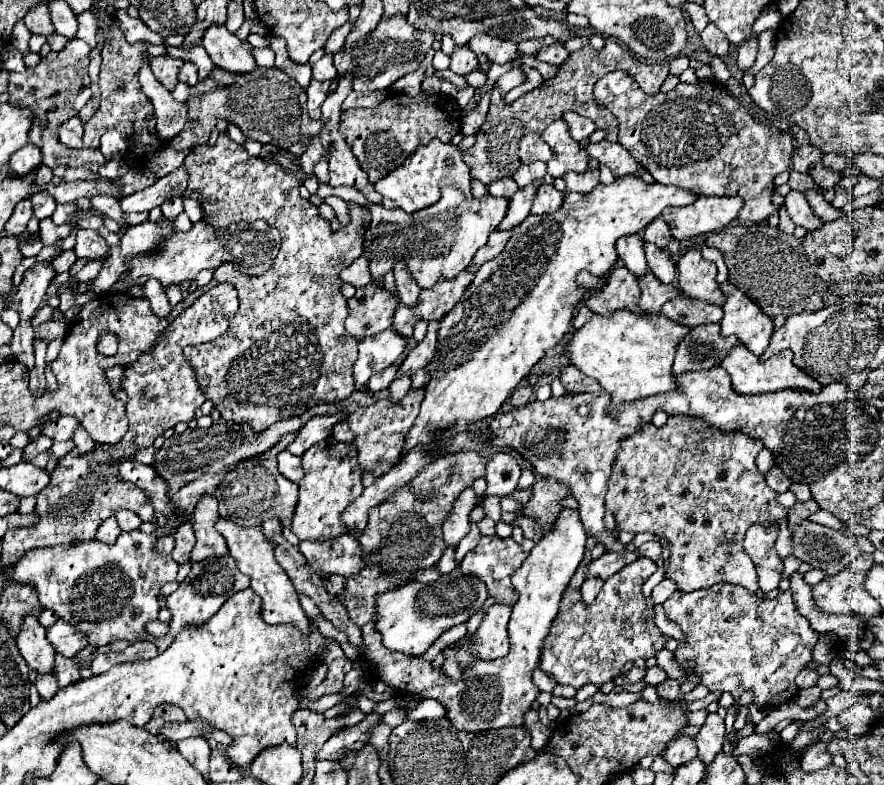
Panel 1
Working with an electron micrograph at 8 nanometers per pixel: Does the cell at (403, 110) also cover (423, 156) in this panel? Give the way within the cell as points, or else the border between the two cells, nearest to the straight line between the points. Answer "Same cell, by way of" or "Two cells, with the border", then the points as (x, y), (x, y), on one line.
Two cells, with the border (374, 184), (392, 173), (394, 169), (400, 167), (408, 155), (414, 153), (418, 147), (428, 145), (432, 139), (438, 138), (440, 141), (450, 144)

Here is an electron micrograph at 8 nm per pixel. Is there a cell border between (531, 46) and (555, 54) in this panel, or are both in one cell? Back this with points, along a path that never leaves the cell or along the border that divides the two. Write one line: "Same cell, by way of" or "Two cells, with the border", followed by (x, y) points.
Two cells, with the border (536, 56), (536, 53), (542, 47), (550, 46), (551, 44), (557, 42)

